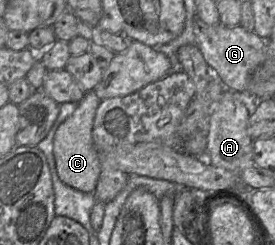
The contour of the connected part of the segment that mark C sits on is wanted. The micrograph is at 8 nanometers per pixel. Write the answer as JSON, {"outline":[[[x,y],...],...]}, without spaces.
{"outline":[[[94,91],[85,93],[76,110],[57,129],[53,154],[60,180],[79,191],[93,193],[100,175],[100,160],[93,143],[92,129],[101,100]]]}

